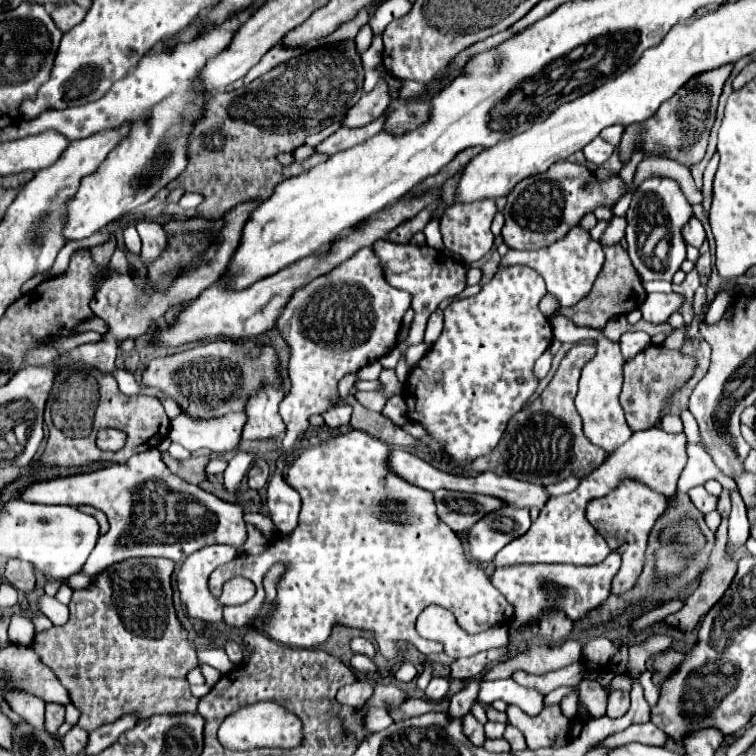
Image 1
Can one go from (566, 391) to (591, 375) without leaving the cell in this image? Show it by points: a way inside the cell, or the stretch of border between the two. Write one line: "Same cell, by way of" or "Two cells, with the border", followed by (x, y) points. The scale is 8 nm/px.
Two cells, with the border (597, 345), (596, 357), (593, 357), (593, 360), (590, 360), (582, 370), (575, 407), (581, 416), (586, 438), (593, 445), (606, 451), (608, 456)

